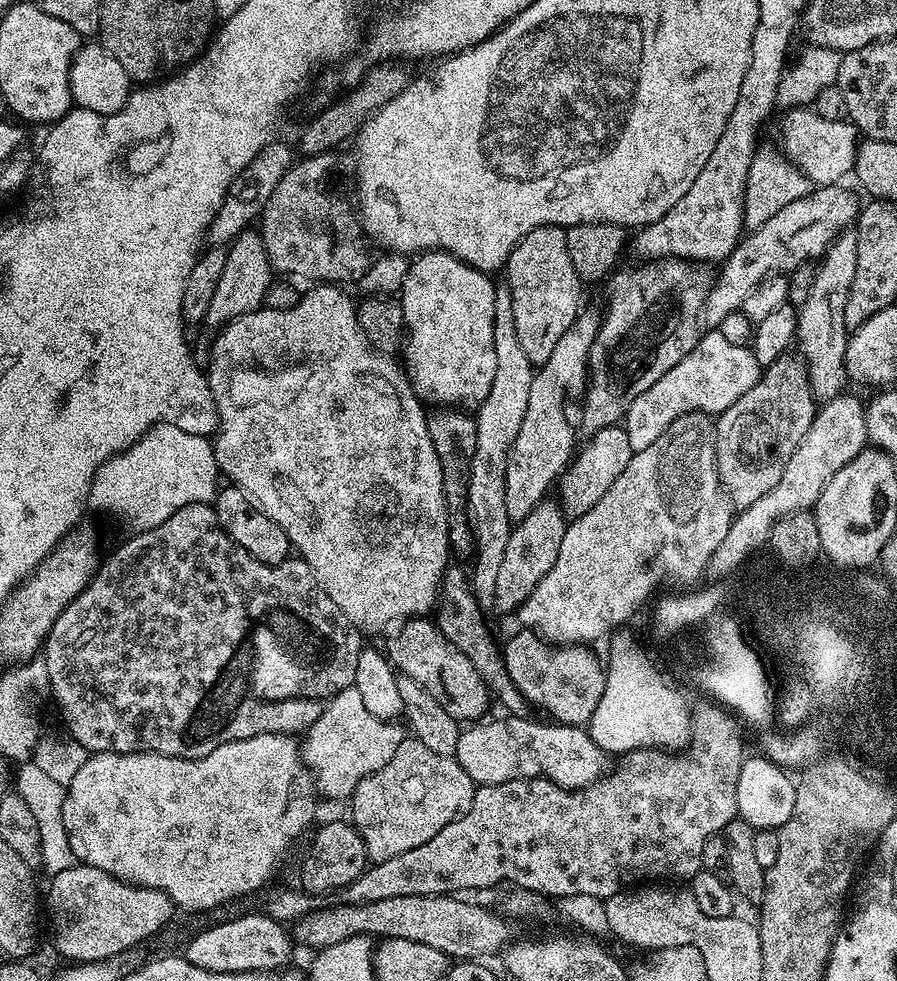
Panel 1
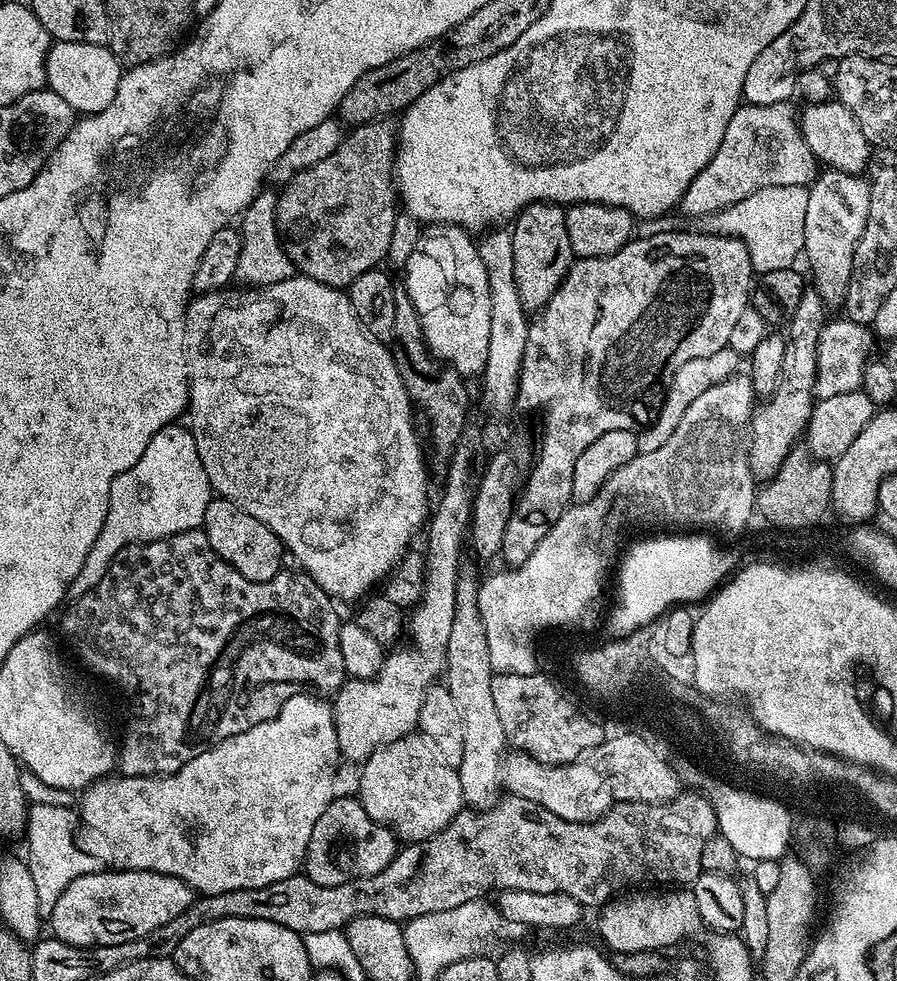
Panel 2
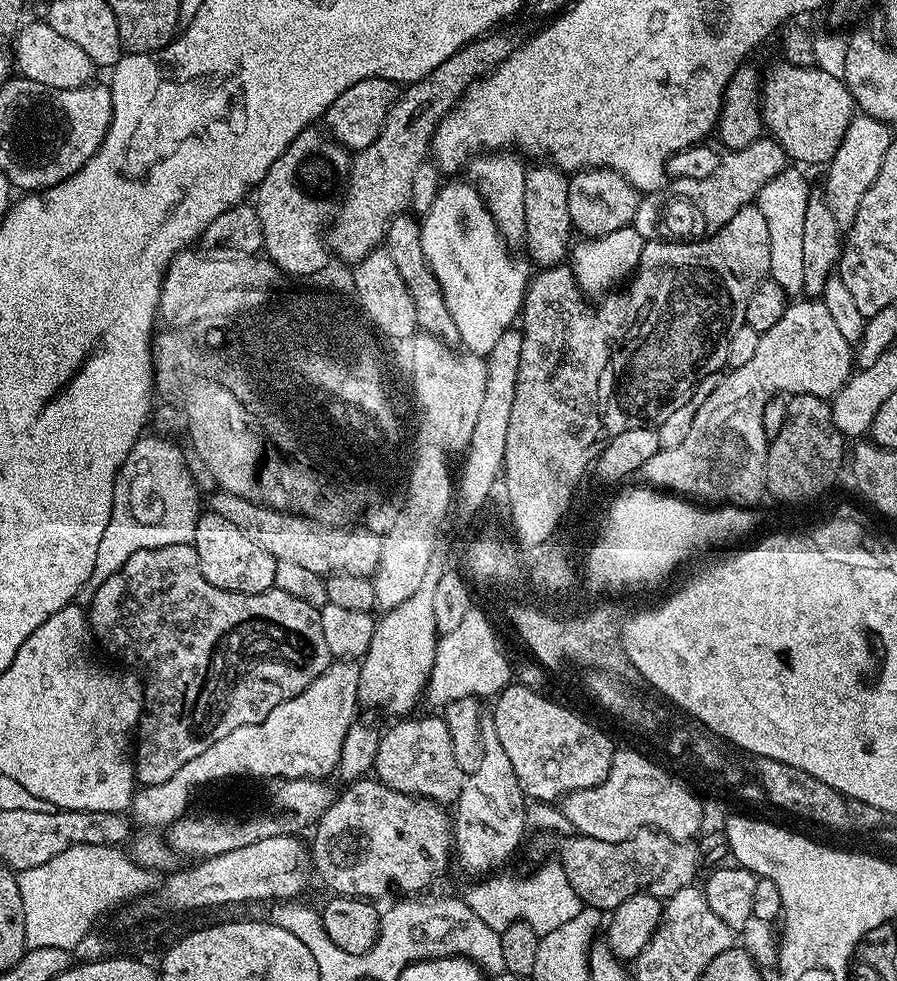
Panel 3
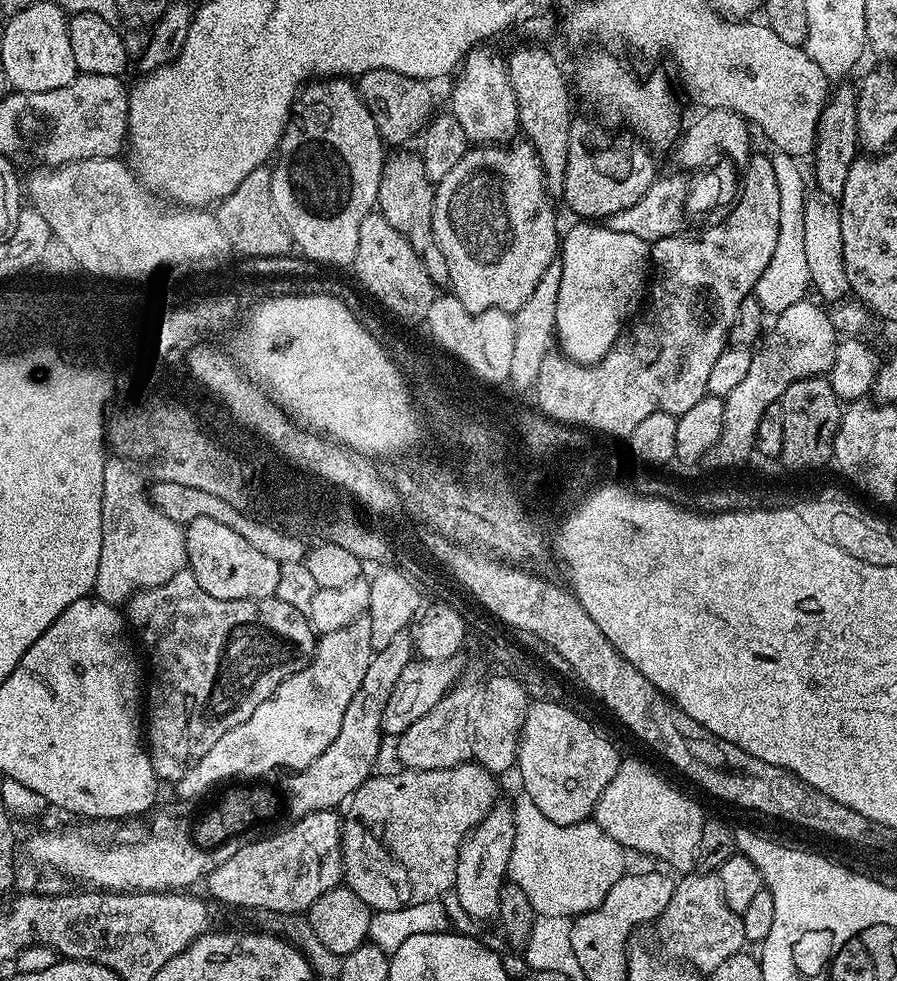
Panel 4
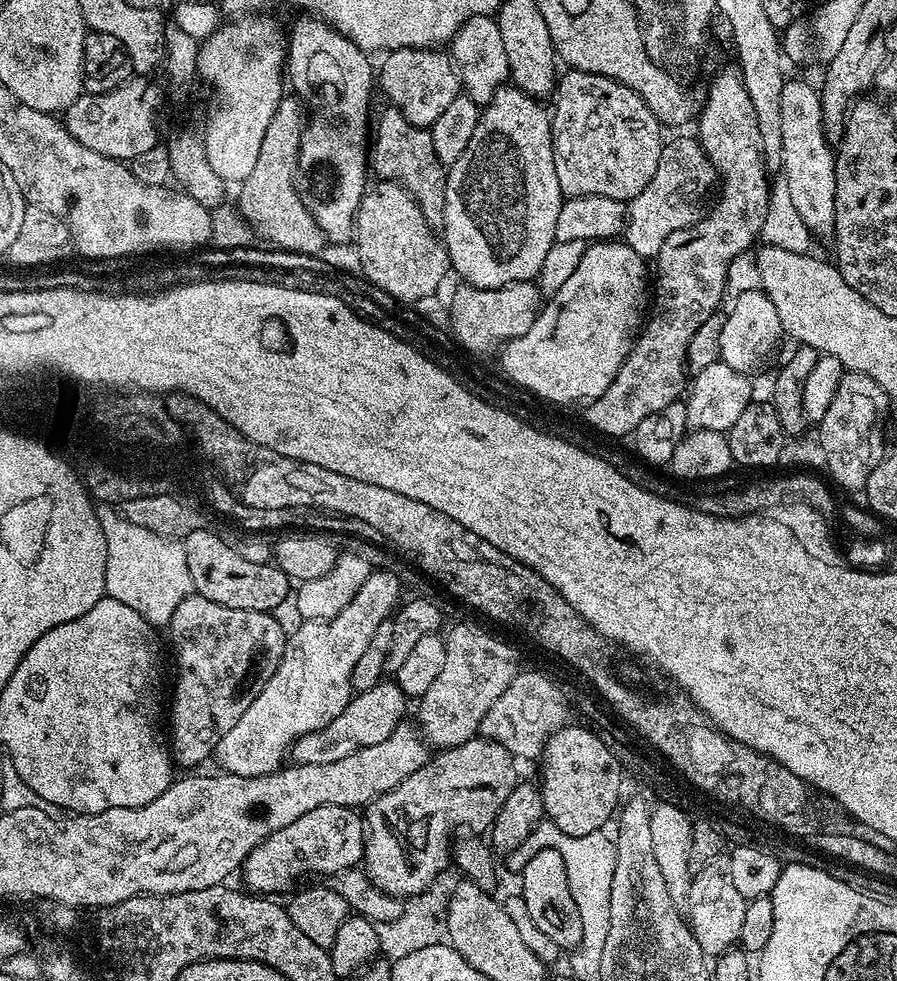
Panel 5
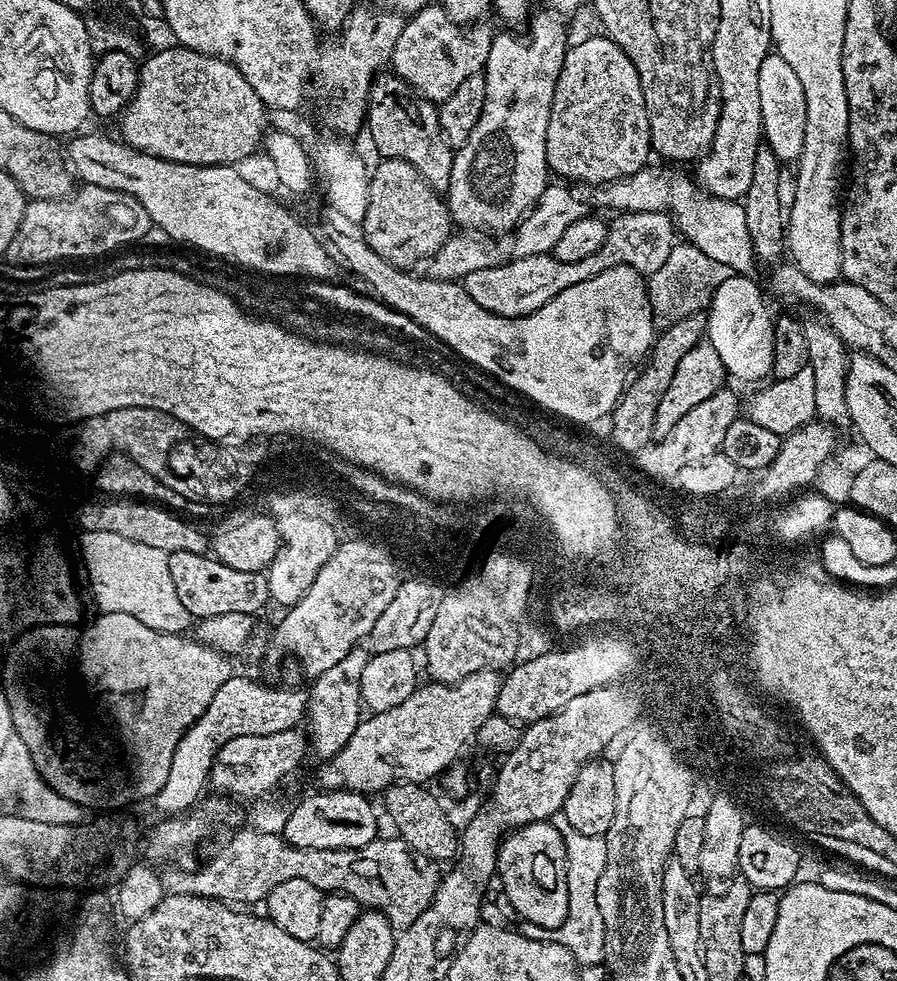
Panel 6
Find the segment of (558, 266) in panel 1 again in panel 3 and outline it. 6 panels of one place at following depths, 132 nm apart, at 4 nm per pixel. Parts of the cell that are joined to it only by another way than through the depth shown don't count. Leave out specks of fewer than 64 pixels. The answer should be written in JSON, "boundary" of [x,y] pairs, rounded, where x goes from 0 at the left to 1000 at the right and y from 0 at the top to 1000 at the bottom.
{"boundary":[[[602,165],[599,171],[590,170],[585,177],[585,241],[583,252],[589,252],[588,264],[598,271],[625,268],[634,260],[640,245],[635,226],[634,180],[611,165]]]}

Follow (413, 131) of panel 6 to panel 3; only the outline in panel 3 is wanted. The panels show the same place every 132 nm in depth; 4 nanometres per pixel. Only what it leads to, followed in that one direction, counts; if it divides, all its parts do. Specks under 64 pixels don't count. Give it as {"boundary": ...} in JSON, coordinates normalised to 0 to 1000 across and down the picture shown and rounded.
{"boundary":[[[441,219],[434,226],[427,248],[439,266],[440,273],[444,274],[444,279],[448,279],[448,287],[453,287],[453,296],[457,296],[457,304],[462,304],[465,335],[469,339],[496,349],[508,349],[512,348],[513,341],[511,334],[506,332],[506,324],[502,324],[502,316],[497,316],[497,304],[493,300],[493,292],[488,292],[488,283],[484,283],[479,275],[475,267],[475,259],[470,259],[468,230],[469,225],[463,219]]]}

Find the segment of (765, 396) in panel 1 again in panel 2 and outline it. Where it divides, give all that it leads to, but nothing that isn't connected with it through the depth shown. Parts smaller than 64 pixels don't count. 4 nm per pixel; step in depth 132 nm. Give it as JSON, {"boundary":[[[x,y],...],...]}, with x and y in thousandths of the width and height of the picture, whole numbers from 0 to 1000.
{"boundary":[[[897,293],[890,316],[877,327],[876,365],[872,365],[872,381],[867,385],[867,398],[851,410],[842,413],[836,433],[834,466],[836,479],[844,490],[856,489],[870,478],[870,473],[880,461],[889,456],[887,449],[897,443],[901,428],[905,425],[907,397],[910,393],[910,374],[912,373],[912,345],[921,329],[921,312],[910,299],[909,293]]]}

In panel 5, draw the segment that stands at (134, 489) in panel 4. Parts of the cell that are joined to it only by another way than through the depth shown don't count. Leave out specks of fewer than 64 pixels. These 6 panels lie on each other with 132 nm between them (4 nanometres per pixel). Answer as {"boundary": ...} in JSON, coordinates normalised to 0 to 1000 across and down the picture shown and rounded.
{"boundary":[[[125,516],[108,517],[107,527],[118,548],[117,604],[158,626],[166,636],[186,637],[198,614],[215,602],[204,554],[190,546],[172,544],[172,540],[162,540],[159,536],[149,536],[149,532],[142,530]]]}

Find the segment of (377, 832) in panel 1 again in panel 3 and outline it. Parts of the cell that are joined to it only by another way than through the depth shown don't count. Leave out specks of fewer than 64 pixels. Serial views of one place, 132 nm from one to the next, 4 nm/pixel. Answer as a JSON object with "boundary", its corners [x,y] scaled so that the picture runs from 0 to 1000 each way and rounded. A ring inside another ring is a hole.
{"boundary":[[[494,729],[446,732],[421,756],[417,780],[418,794],[454,811],[468,811],[485,820],[503,821],[513,812],[517,800],[517,787],[506,773],[506,756],[502,754],[502,740]],[[468,730],[468,731],[467,731]],[[464,733],[465,734],[459,734]]]}

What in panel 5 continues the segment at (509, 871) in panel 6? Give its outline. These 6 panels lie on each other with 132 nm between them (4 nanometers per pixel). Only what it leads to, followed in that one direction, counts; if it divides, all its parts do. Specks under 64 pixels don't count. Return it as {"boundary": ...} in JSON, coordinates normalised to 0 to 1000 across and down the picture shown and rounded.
{"boundary":[[[600,864],[592,871],[594,873],[585,879],[584,890],[580,893],[579,912],[600,946],[613,952],[624,967],[633,968],[642,961],[648,961],[649,936],[644,932],[644,924],[640,924],[640,911],[635,911],[635,899],[631,895],[627,871],[616,864]]]}

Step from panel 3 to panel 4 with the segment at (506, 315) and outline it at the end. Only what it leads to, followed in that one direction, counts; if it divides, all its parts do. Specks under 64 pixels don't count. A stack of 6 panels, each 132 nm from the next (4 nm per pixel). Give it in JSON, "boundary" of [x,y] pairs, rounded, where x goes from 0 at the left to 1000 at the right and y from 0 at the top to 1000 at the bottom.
{"boundary":[[[588,145],[523,150],[515,165],[511,165],[511,169],[506,169],[485,193],[484,239],[488,251],[493,251],[493,259],[497,259],[503,301],[513,305],[515,312],[525,319],[547,314],[574,319],[582,308],[591,304],[595,292],[600,292],[600,283],[604,283],[609,271],[621,264],[622,250],[627,245],[625,238],[620,238],[620,216],[606,188],[600,157]]]}

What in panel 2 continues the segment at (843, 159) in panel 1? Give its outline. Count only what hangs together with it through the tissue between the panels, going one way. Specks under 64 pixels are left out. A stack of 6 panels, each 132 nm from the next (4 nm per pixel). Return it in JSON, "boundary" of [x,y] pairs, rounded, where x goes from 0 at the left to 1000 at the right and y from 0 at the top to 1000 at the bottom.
{"boundary":[[[881,104],[860,105],[858,108],[841,108],[839,106],[827,106],[814,120],[809,128],[808,140],[805,141],[805,148],[796,161],[781,173],[769,190],[765,198],[757,206],[758,214],[770,222],[784,222],[792,217],[803,216],[813,212],[819,206],[841,198],[842,194],[853,193],[854,190],[890,190],[900,191],[910,182],[914,169],[910,159],[899,148],[897,142],[893,139],[890,123],[889,111],[883,110]]]}

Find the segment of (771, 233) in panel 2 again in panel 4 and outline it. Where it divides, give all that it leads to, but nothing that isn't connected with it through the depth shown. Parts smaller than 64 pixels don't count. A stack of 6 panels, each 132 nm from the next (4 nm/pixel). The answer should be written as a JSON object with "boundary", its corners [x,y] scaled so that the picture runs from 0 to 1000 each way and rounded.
{"boundary":[[[874,155],[860,160],[863,182],[867,186],[867,251],[863,251],[863,263],[843,288],[843,307],[853,319],[867,320],[885,308],[897,305],[903,298],[903,275],[899,275],[899,230],[896,229],[896,179],[892,176],[893,164]]]}

